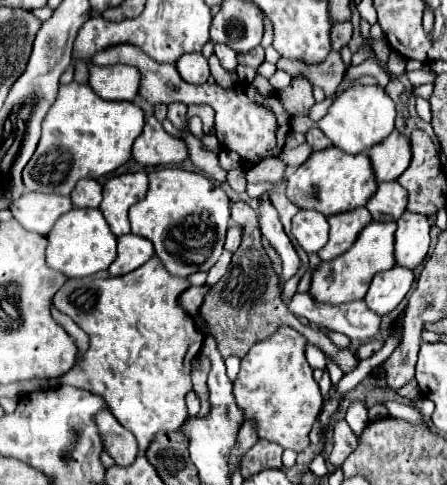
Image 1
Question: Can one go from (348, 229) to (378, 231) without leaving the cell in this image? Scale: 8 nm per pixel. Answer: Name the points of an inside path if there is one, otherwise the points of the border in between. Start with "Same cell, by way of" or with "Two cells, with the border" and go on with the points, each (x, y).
Two cells, with the border (323, 261), (329, 262), (340, 256), (340, 254), (347, 252), (358, 239), (360, 232), (373, 221)

